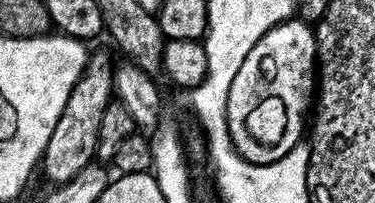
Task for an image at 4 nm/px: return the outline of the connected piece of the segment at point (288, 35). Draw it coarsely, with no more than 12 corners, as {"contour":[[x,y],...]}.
{"contour":[[300,18],[251,46],[227,94],[243,159],[302,143],[318,68]]}

